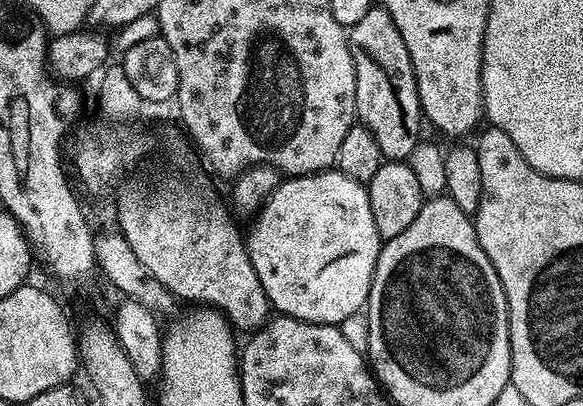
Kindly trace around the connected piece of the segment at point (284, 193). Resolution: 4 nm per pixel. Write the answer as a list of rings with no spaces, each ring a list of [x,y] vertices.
[[[339,169],[315,171],[312,175],[288,177],[281,182],[279,187],[274,189],[274,193],[269,199],[265,200],[260,210],[255,212],[251,222],[252,221],[252,228],[249,229],[248,235],[246,231],[248,257],[254,265],[254,273],[258,273],[258,281],[262,281],[262,289],[266,293],[269,304],[271,304],[279,314],[289,315],[291,319],[301,319],[307,323],[330,323],[339,325],[344,322],[350,314],[365,310],[368,302],[368,294],[370,293],[370,285],[374,277],[374,269],[378,261],[378,253],[382,246],[380,234],[374,225],[374,213],[370,213],[368,189],[365,184],[346,177]]]

